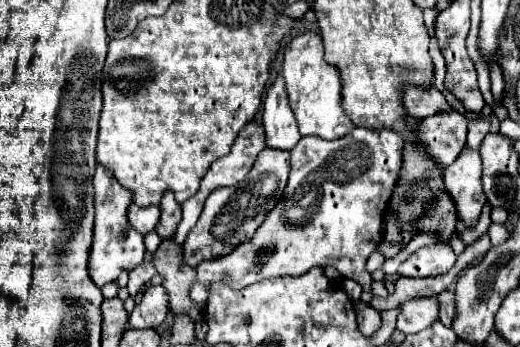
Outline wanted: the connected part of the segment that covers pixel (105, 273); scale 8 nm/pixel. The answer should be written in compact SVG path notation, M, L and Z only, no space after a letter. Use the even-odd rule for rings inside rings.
M96 168L96 174L92 178L94 184L94 208L96 208L96 218L94 218L94 238L92 238L92 248L90 248L90 260L88 260L88 272L92 282L102 288L108 282L114 282L124 270L132 270L144 260L144 236L134 232L130 228L126 212L128 206L132 204L130 192L110 174L106 168Z

